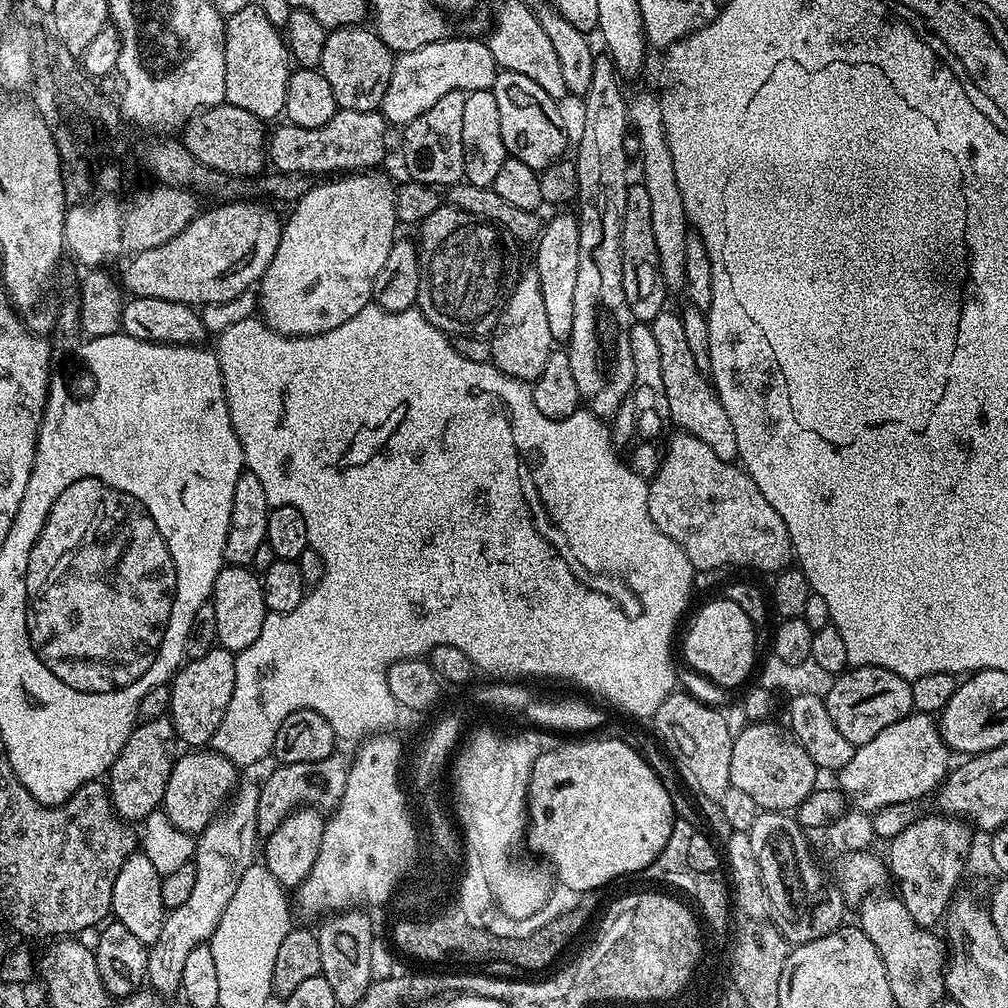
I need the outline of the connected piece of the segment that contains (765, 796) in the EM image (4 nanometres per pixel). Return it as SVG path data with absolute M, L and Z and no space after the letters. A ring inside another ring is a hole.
M765 720L746 726L733 737L729 772L731 787L746 792L763 811L790 812L794 807L801 807L818 782L818 769L813 759L783 725L780 727L772 720Z

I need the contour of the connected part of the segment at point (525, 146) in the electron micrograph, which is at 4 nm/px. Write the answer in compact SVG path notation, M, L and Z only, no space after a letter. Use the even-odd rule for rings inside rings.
M497 71L496 80L492 83L491 92L498 98L498 122L502 122L502 142L506 146L509 156L518 158L518 162L526 162L526 166L537 170L553 164L561 159L568 148L568 136L564 133L564 116L560 113L561 105L538 82L526 78L526 74L517 72Z

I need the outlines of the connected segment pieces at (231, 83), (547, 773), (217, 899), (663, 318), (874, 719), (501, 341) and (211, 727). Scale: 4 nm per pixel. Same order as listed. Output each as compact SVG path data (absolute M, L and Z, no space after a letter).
M254 2L232 16L224 25L224 57L226 58L225 101L238 110L250 110L259 120L271 122L283 113L286 86L290 75L288 46L281 29L275 28Z
M572 738L569 744L560 742L544 751L534 762L527 798L526 847L552 863L559 883L583 894L619 876L643 873L667 846L674 821L669 785L656 776L641 753L620 738L588 739L592 738Z
M241 783L219 814L195 837L194 891L190 893L190 898L186 898L186 902L182 902L182 906L171 909L165 915L162 934L158 934L158 942L151 944L148 949L147 983L151 991L165 998L171 997L171 992L179 993L182 966L186 966L190 950L200 944L208 944L218 922L222 922L222 914L226 914L226 906L230 906L230 898L234 898L234 890L238 890L242 874L246 874L258 856L256 811L259 797L259 783Z
M662 311L650 323L658 345L662 386L666 386L669 421L679 431L694 434L694 438L702 438L702 442L706 442L706 446L710 446L718 458L735 461L740 454L738 434L734 434L726 406L722 406L711 379L698 368L698 362L694 360L694 350L690 350L686 342L686 330L682 326L680 312Z
M878 666L849 667L835 677L824 705L830 714L830 722L851 744L861 745L878 738L886 726L894 726L902 718L912 715L912 685L906 678Z
M535 270L521 271L520 281L514 286L492 334L491 363L510 378L536 381L546 366L546 358L554 350L554 341L546 319L546 306L542 303L542 286Z
M219 646L212 648L210 654L205 654L203 658L188 660L172 677L170 719L176 731L177 741L181 745L204 746L211 741L212 735L216 733L226 714L226 706L230 706L230 698L234 694L235 677L235 655Z

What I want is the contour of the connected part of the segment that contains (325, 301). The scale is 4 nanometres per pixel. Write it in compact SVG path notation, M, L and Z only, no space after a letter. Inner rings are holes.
M372 170L367 174L348 174L337 184L324 184L328 182L320 182L317 186L309 187L308 193L295 202L291 209L292 217L285 219L282 224L280 233L280 241L278 242L278 250L274 254L274 258L270 262L270 266L264 272L264 277L258 281L258 289L260 288L260 312L259 319L263 320L269 328L273 328L278 334L283 336L317 336L326 330L334 330L334 326L342 326L342 322L350 322L350 318L354 318L354 314L358 314L358 310L362 310L372 300L372 287L374 286L374 278L378 278L378 270L382 270L382 266L386 262L386 254L390 254L393 241L397 239L398 221L396 218L396 188L384 176L379 176L379 171Z

